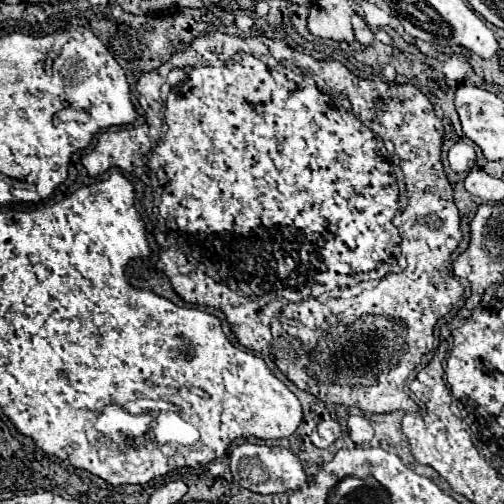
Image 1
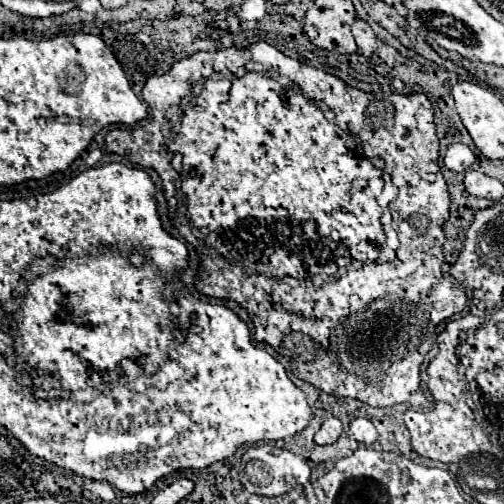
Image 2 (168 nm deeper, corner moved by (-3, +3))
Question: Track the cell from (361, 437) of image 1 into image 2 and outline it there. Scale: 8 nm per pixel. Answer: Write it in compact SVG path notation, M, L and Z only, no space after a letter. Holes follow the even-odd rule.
M364 417L354 419L354 421L350 423L348 433L350 433L350 437L354 437L354 439L356 439L358 443L362 443L362 445L372 445L372 443L376 441L376 437L378 437L372 421L370 421L370 419L364 419Z

